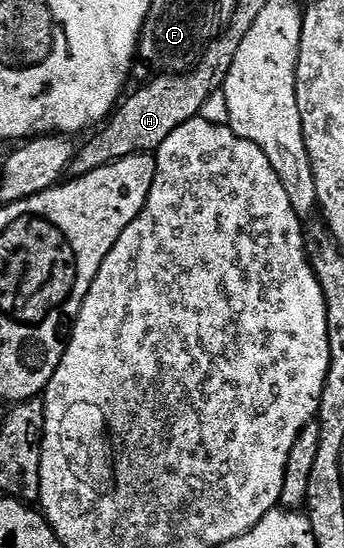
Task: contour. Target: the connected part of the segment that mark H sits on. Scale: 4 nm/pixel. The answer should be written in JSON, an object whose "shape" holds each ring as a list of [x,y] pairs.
{"shape":[[[192,71],[181,75],[166,73],[157,76],[158,79],[148,87],[130,99],[128,97],[102,129],[104,131],[99,130],[96,133],[99,134],[90,145],[89,170],[95,171],[126,156],[157,152],[158,147],[180,125],[197,118],[205,110],[205,105],[214,92],[211,75],[198,72]]]}

